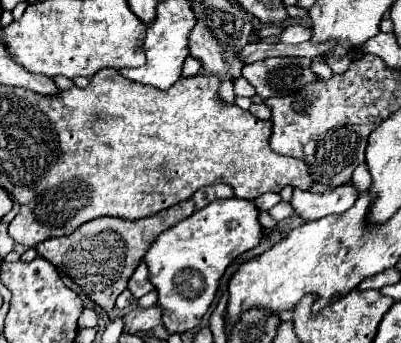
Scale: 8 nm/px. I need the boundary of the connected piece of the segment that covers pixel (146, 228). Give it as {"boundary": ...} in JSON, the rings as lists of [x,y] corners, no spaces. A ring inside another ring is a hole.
{"boundary":[[[182,201],[156,217],[146,217],[144,221],[124,221],[114,217],[98,217],[84,225],[80,225],[68,237],[54,237],[36,247],[36,251],[48,259],[52,265],[62,267],[64,273],[94,301],[102,311],[112,311],[116,297],[128,287],[128,281],[142,261],[144,253],[156,241],[156,237],[178,221],[190,217],[194,213],[194,201]]]}

